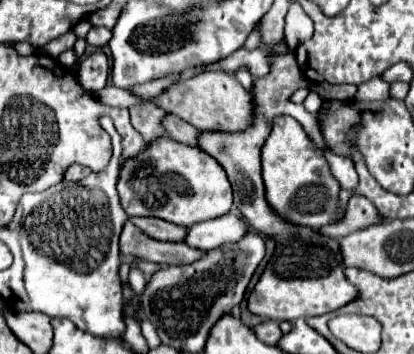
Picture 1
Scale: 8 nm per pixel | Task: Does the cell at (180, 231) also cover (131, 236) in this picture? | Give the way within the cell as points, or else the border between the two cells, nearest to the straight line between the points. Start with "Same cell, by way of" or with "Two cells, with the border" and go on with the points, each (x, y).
Two cells, with the border (128, 220), (154, 240), (168, 242), (184, 241)

